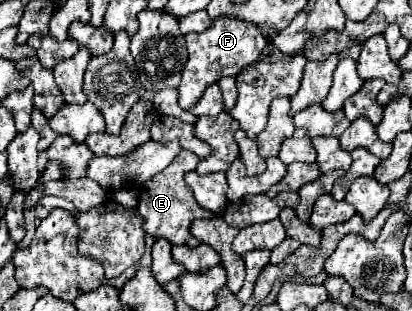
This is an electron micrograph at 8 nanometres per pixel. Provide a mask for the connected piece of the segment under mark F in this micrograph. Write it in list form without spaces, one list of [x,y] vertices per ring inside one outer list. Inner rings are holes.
[[[220,17],[212,23],[210,29],[206,29],[206,33],[186,35],[188,61],[178,87],[178,105],[182,109],[190,109],[190,105],[194,105],[202,97],[202,91],[210,83],[216,83],[226,75],[236,75],[246,65],[254,63],[266,45],[268,41],[262,37],[256,25],[250,25],[246,21],[234,21],[234,17]]]

